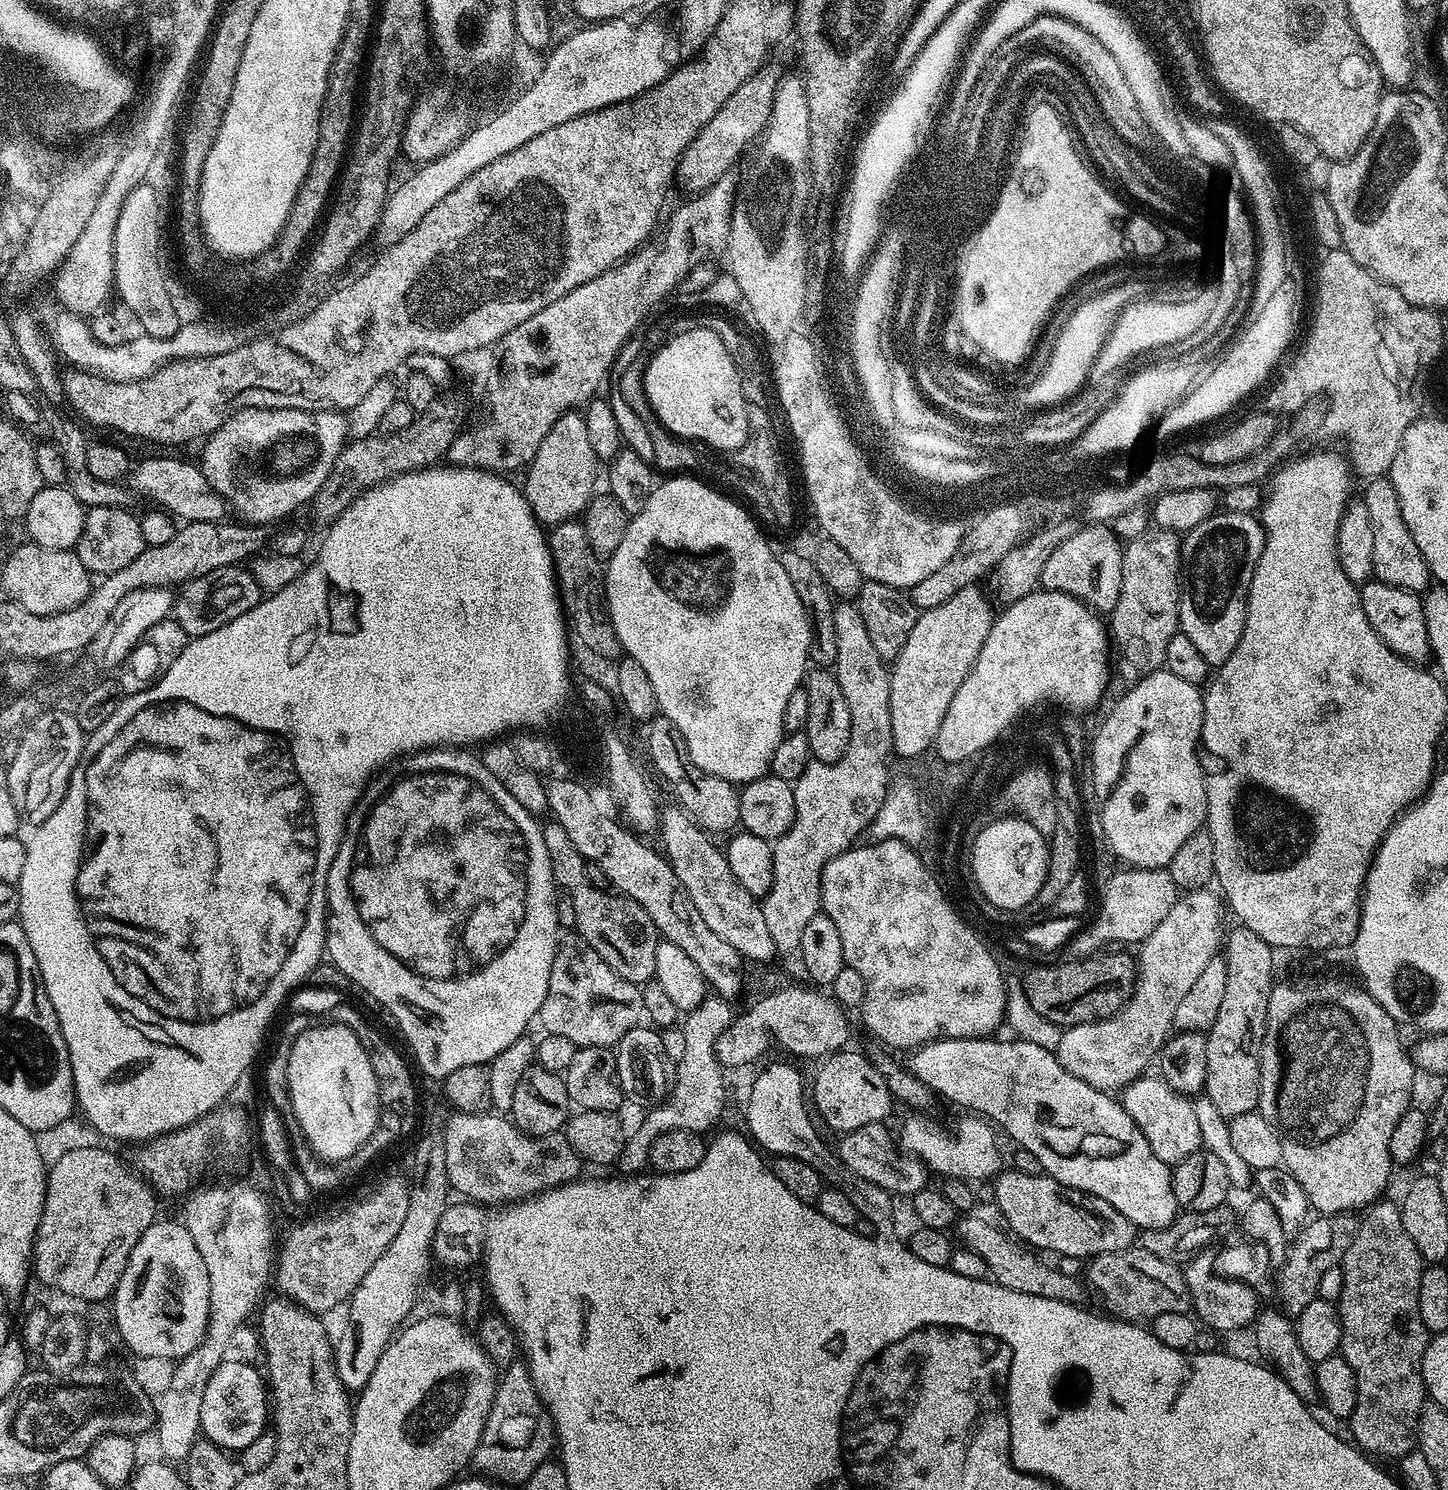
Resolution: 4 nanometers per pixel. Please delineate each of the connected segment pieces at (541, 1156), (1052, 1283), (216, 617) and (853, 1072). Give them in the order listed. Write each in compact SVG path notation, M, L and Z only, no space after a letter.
M457 1111L452 1115L444 1121L446 1174L449 1185L469 1201L503 1206L570 1184L581 1175L581 1158L567 1135L528 1136L504 1114Z
M961 1215L954 1225L954 1236L963 1247L974 1250L974 1254L978 1254L982 1262L986 1262L988 1275L995 1283L1002 1285L1006 1290L1014 1290L1018 1294L1050 1298L1077 1306L1085 1303L1083 1283L1080 1285L1074 1277L1067 1276L1066 1273L1059 1272L1056 1268L1047 1268L1038 1257L1031 1256L1031 1254L1036 1254L1017 1243L1003 1227L995 1228L990 1221L983 1220L982 1217L976 1215Z
M234 564L210 570L210 574L202 574L196 580L188 581L179 592L174 600L174 619L190 638L205 636L234 622L234 618L249 612L262 599L260 587L251 571L247 567Z
M841 1050L833 1052L816 1072L816 1081L810 1084L810 1100L816 1103L820 1116L836 1131L836 1134L853 1132L862 1126L887 1121L892 1112L894 1097L887 1088L887 1080L877 1065L860 1052Z

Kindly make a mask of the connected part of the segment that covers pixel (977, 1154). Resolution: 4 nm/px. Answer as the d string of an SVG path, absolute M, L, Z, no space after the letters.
M964 1114L953 1132L939 1128L928 1116L908 1116L900 1124L898 1144L903 1151L924 1163L929 1173L936 1172L940 1178L954 1178L976 1182L995 1177L1001 1171L1000 1144L996 1141L998 1132L989 1121L975 1115Z

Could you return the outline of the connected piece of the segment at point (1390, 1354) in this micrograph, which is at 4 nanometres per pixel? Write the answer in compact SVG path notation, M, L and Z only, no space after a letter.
M1388 1198L1381 1199L1359 1217L1356 1233L1344 1254L1342 1267L1344 1281L1338 1301L1339 1355L1343 1356L1350 1370L1354 1370L1354 1378L1358 1386L1358 1402L1350 1418L1353 1436L1351 1439L1355 1447L1369 1457L1379 1458L1381 1461L1399 1462L1418 1444L1416 1431L1420 1412L1426 1403L1420 1363L1422 1354L1426 1354L1426 1346L1430 1339L1428 1327L1422 1322L1422 1314L1418 1310L1418 1286L1426 1261L1422 1258L1422 1254L1418 1254L1418 1246L1414 1246L1410 1234L1406 1234L1406 1226L1402 1226L1399 1203L1391 1204Z

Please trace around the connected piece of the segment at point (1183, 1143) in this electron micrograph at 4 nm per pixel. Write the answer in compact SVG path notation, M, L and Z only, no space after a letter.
M1152 1074L1141 1076L1123 1089L1122 1103L1142 1134L1146 1134L1150 1150L1154 1150L1156 1157L1164 1164L1175 1166L1182 1158L1201 1151L1198 1118L1194 1118L1192 1100L1175 1092L1164 1080Z

